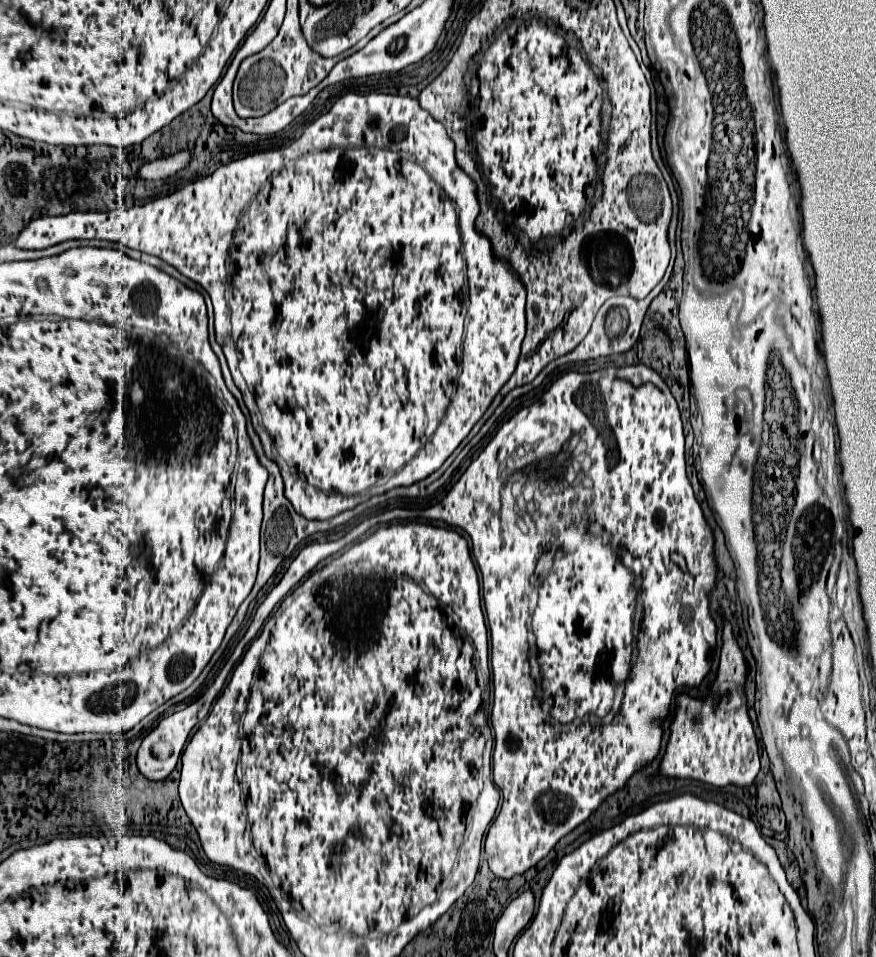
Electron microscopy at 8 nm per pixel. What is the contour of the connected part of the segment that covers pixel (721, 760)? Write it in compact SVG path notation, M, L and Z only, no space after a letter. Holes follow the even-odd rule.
M729 657L729 669L719 671L717 681L713 683L713 697L703 701L687 695L677 697L677 713L671 723L667 751L661 761L661 775L689 777L715 787L725 787L731 783L745 787L755 781L761 768L755 731L747 717L745 697L741 697L741 693L731 693L733 689L743 689L745 683L741 681L741 661L733 661L733 657ZM717 695L721 695L721 701L725 701L729 695L729 701L717 707Z

